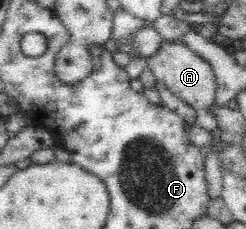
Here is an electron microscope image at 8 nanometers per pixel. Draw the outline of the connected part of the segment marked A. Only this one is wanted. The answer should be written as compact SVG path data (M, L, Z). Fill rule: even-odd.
M164 41L161 47L154 56L146 58L155 80L161 82L179 100L197 111L213 106L218 87L210 64L181 41Z

